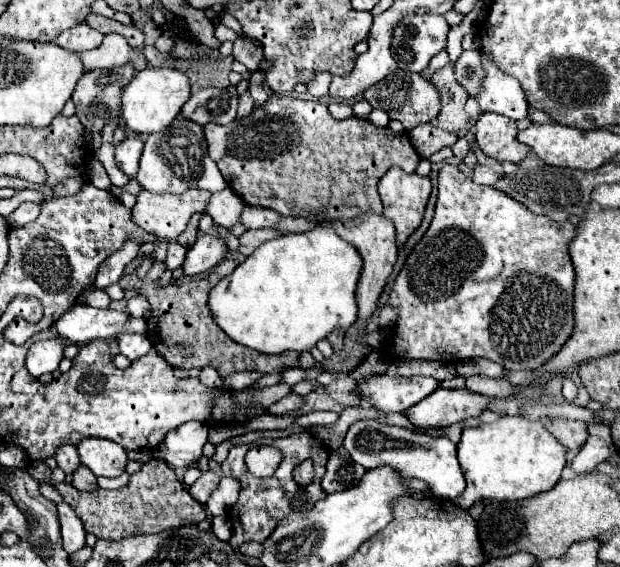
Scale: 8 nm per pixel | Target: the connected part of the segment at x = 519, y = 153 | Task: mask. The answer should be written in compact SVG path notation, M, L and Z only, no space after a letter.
M483 112L475 124L475 140L479 148L499 162L521 162L531 148L517 142L517 124L495 112Z

